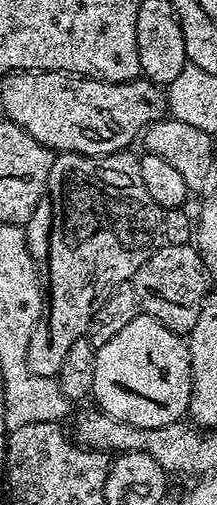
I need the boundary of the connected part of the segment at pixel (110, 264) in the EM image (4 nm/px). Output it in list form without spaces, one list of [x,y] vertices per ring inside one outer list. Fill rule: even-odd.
[[[126,149],[116,151],[110,155],[74,155],[72,153],[61,153],[54,158],[51,170],[47,173],[47,181],[44,182],[44,189],[41,191],[40,199],[32,213],[32,217],[26,220],[25,223],[26,240],[30,248],[36,249],[36,247],[43,246],[45,243],[44,240],[47,239],[47,275],[49,277],[49,287],[47,283],[47,319],[49,315],[49,324],[45,327],[45,344],[42,347],[35,348],[34,351],[29,349],[24,353],[25,363],[29,366],[31,373],[50,377],[56,376],[58,366],[63,357],[66,356],[67,349],[71,345],[75,345],[75,341],[86,334],[85,330],[88,329],[89,322],[91,324],[94,322],[95,304],[98,301],[104,300],[106,294],[112,291],[114,287],[118,287],[120,283],[129,283],[135,272],[139,269],[139,265],[143,265],[143,261],[147,261],[147,257],[154,250],[155,240],[158,238],[159,228],[161,226],[162,208],[157,207],[155,201],[151,201],[146,187],[143,186],[143,177],[139,177],[138,156],[136,154],[133,156],[131,152],[132,150]]]

